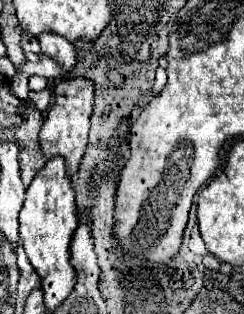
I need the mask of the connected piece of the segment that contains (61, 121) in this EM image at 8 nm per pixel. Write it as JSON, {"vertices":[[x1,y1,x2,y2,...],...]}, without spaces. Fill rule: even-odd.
{"vertices":[[65,78,57,82,53,88,55,104,53,110,49,110,45,124,39,132,39,142,47,158,63,156,67,164,67,174,73,176,79,170,79,162,87,148,87,132,89,132,89,118,93,112,93,82,87,78]]}

